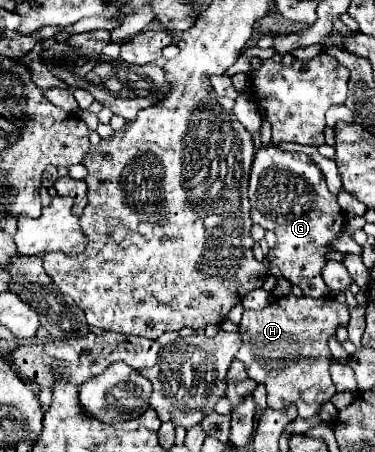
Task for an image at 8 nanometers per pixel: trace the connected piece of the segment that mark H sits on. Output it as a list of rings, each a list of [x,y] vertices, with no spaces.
[[[285,295],[271,305],[267,305],[263,311],[245,311],[243,319],[239,323],[239,333],[243,337],[243,347],[237,351],[237,361],[241,361],[247,369],[247,375],[255,383],[263,383],[267,389],[267,405],[273,409],[279,409],[283,403],[291,401],[299,409],[299,417],[313,417],[319,413],[319,407],[329,401],[337,391],[329,375],[329,363],[333,363],[333,357],[329,353],[329,339],[335,335],[337,327],[347,327],[351,319],[347,303],[341,303],[333,297],[295,297]]]

